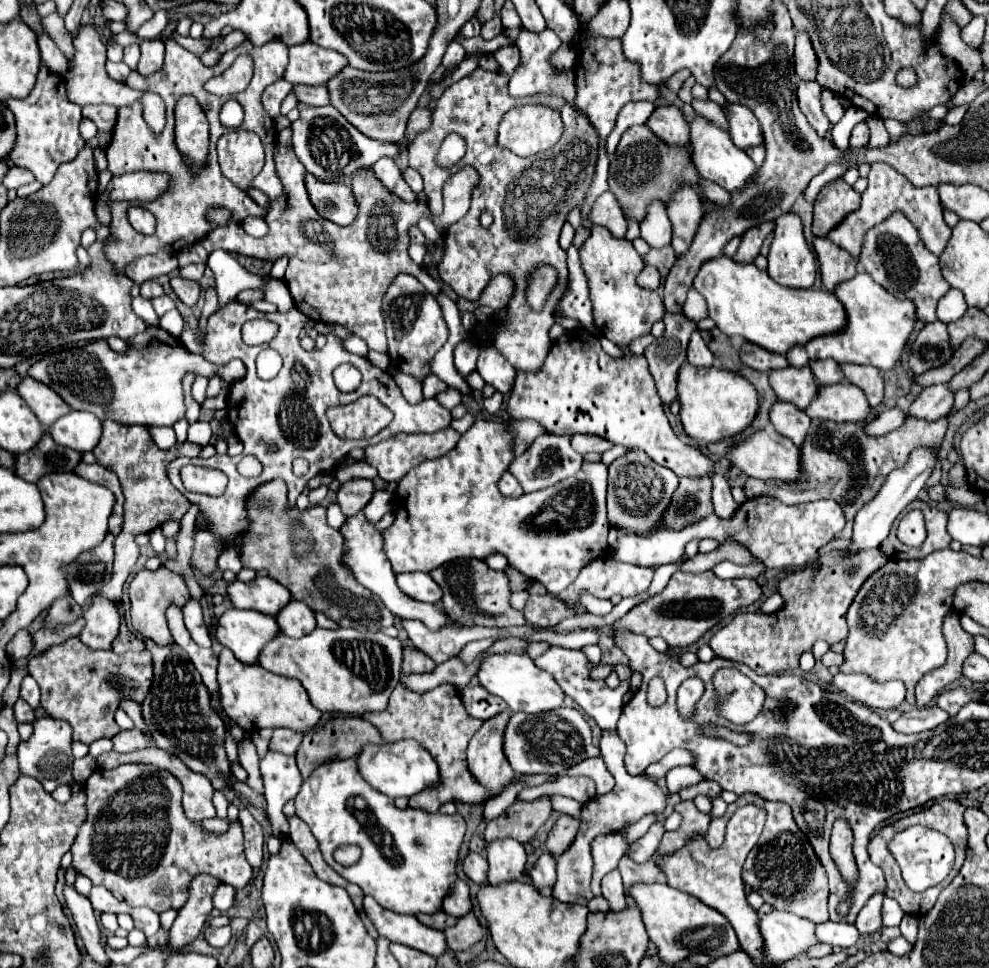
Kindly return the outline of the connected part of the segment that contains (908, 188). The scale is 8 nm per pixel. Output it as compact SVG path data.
M874 162L870 166L872 166L872 170L868 174L868 188L862 192L862 204L854 212L850 212L834 230L830 230L828 238L836 246L848 250L850 256L854 256L854 260L860 260L860 250L862 250L866 232L870 228L874 228L874 224L880 224L882 220L886 220L886 216L892 216L894 212L902 212L904 216L908 216L908 220L914 224L914 228L918 228L922 244L932 254L940 256L940 252L944 250L944 246L950 238L950 226L942 218L942 206L940 206L936 188L934 186L916 188L900 172L896 172L892 166L888 166L884 162Z

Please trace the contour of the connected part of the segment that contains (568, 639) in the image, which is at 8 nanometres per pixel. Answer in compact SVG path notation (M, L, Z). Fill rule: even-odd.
M540 630L532 636L528 636L526 640L530 642L538 642L538 640L546 640L554 646L562 646L566 650L578 650L586 644L596 644L600 638L600 632L598 630L574 630L570 634L552 634L552 632L546 632L546 630Z

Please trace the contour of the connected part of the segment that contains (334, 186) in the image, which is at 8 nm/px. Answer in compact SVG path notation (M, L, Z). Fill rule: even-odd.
M306 174L304 182L310 202L322 218L338 226L348 226L356 218L354 196L348 186L340 182L322 182L310 174Z

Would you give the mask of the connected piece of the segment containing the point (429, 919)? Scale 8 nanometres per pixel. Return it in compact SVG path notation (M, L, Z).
M434 912L434 914L416 914L416 918L422 922L422 924L426 924L426 926L430 926L430 928L436 928L436 930L444 930L444 928L450 928L450 926L454 926L456 922L458 922L458 918L454 918L454 916L448 916L446 912Z

